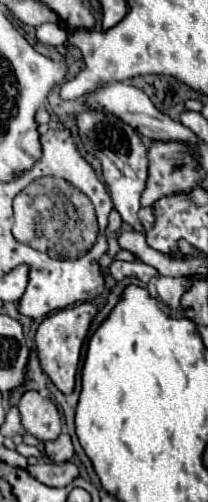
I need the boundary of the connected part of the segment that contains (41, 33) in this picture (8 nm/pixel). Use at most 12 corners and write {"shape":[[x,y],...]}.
{"shape":[[59,23],[37,27],[37,39],[45,45],[59,47],[67,33]]}

